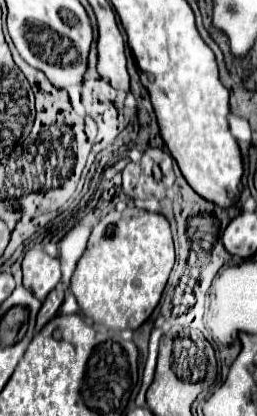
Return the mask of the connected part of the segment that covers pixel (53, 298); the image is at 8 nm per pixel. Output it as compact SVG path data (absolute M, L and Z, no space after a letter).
M58 286L58 288L54 288L52 290L52 294L44 300L44 304L42 304L42 308L40 308L40 312L38 312L38 320L36 320L36 330L40 330L56 312L58 312L58 308L60 308L60 304L62 304L62 300L64 300L64 290Z

